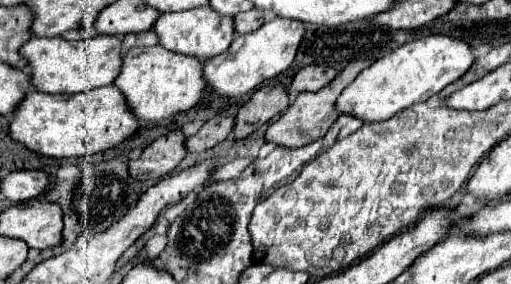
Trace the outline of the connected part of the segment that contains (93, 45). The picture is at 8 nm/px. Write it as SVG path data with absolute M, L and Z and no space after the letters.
M32 36L22 48L20 54L26 58L30 66L32 86L38 92L46 94L74 94L74 92L88 92L100 86L108 86L116 80L120 70L120 54L122 44L116 36L102 36L80 42L70 42L60 36L54 38L36 38Z

